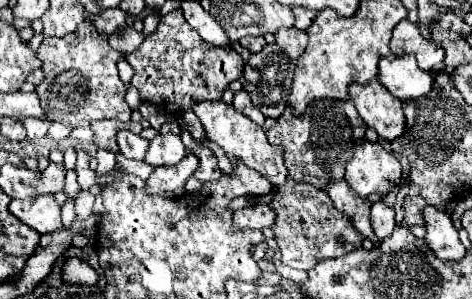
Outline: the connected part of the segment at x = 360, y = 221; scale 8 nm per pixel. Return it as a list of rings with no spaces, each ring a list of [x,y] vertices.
[[[344,178],[342,180],[328,180],[326,192],[332,198],[334,206],[340,212],[346,212],[346,216],[350,216],[350,220],[354,220],[354,226],[358,228],[358,232],[362,232],[362,236],[368,238],[378,248],[380,246],[380,238],[374,236],[374,230],[370,226],[370,204],[366,200],[362,200],[348,186],[348,182]]]

